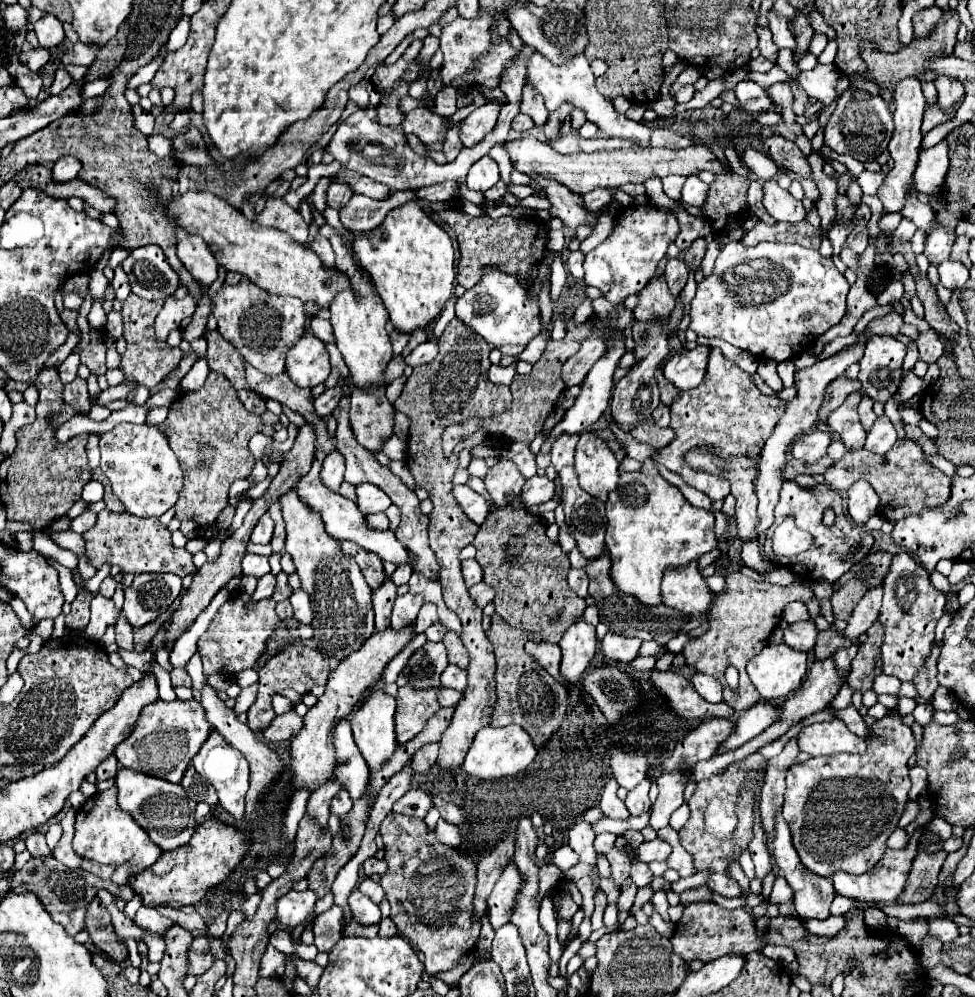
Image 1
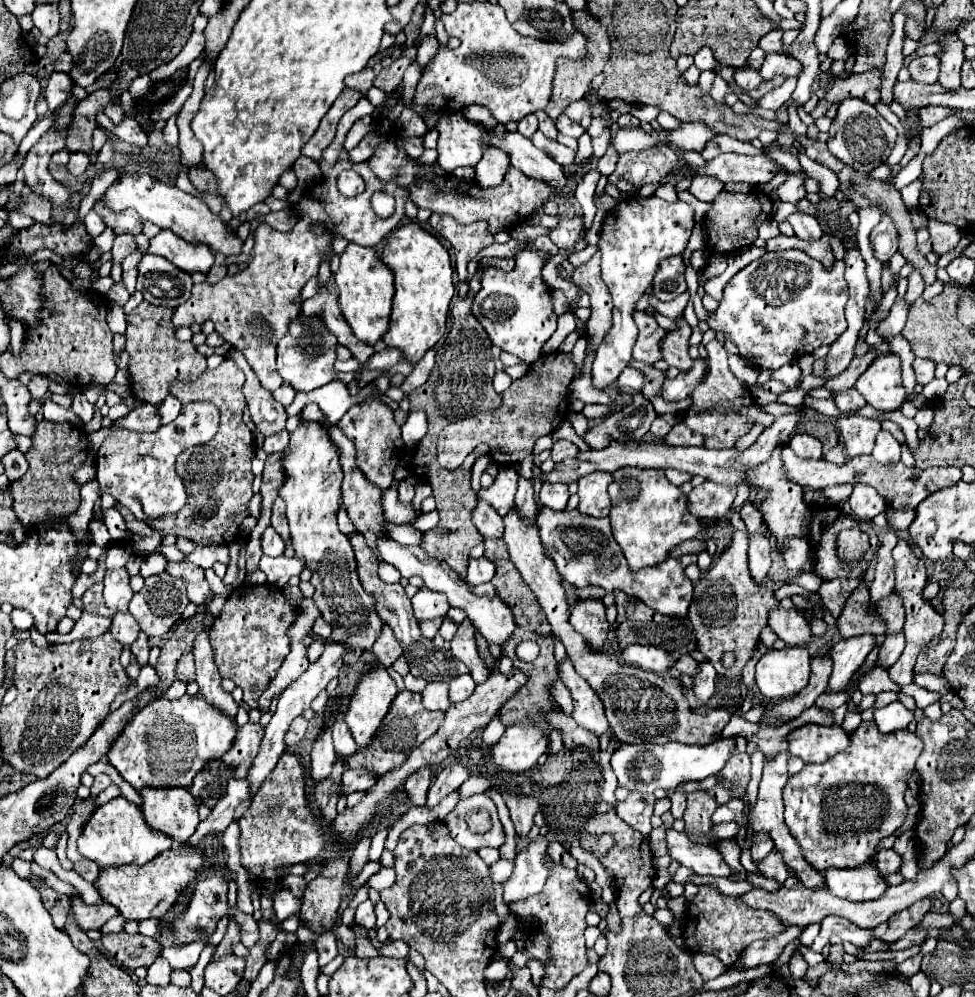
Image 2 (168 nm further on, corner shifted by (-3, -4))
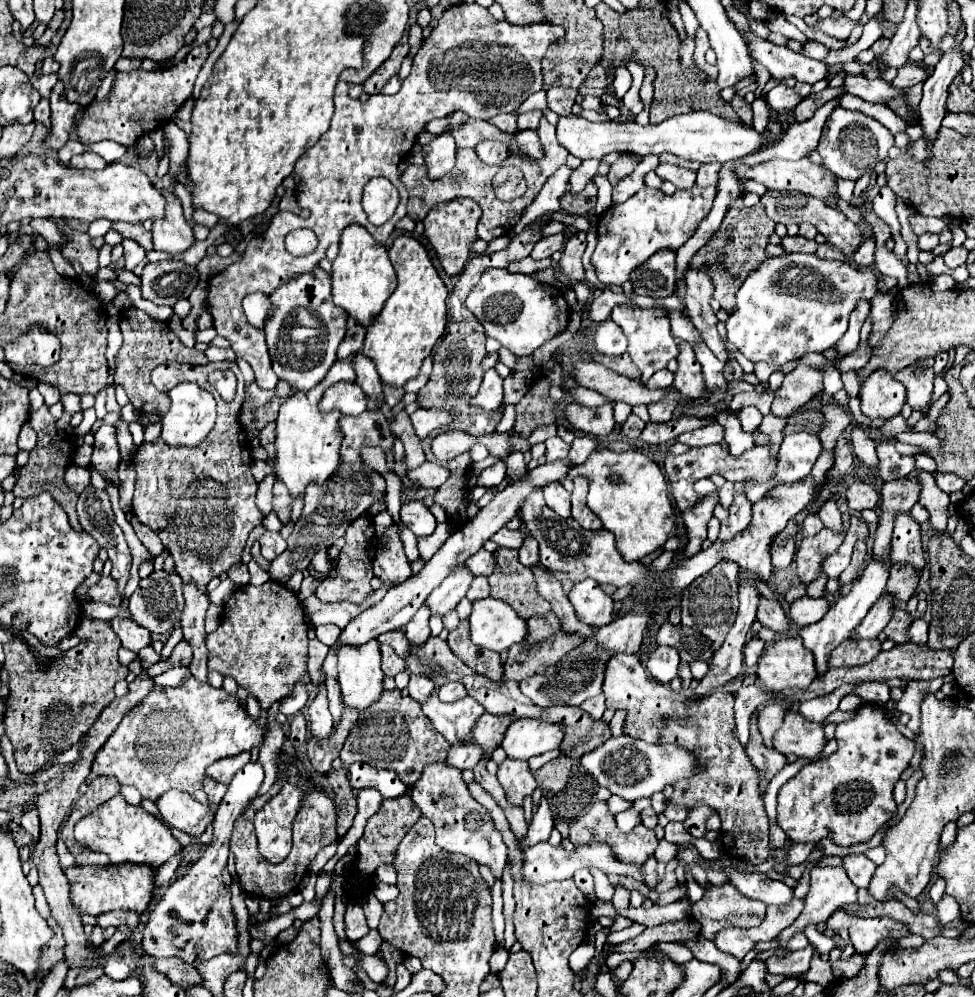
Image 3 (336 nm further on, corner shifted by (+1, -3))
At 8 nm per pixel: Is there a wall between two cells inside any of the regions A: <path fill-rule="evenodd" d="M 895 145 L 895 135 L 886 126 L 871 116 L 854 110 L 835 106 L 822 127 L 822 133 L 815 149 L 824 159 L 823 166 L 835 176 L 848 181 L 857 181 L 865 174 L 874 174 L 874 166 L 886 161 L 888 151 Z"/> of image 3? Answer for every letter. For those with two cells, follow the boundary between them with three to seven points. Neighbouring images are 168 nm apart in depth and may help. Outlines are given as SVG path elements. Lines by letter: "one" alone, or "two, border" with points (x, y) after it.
A: one

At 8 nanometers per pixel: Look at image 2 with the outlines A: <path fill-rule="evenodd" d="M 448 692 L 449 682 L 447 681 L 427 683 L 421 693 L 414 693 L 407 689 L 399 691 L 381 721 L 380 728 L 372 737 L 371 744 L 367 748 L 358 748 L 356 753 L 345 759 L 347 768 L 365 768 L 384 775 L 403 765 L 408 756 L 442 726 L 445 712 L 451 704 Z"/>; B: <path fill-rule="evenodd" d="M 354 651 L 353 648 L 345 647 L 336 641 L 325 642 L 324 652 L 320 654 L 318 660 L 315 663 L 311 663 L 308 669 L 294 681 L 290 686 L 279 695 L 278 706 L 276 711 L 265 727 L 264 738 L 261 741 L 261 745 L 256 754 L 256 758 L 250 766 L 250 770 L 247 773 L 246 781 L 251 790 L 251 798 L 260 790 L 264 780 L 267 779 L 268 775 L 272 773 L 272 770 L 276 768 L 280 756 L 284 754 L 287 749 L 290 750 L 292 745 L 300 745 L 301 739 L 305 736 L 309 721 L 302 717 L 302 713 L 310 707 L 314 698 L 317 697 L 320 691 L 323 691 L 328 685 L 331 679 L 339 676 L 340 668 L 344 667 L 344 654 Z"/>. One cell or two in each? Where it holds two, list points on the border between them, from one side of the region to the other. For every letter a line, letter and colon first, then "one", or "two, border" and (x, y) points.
A: two, border (421, 693), (420, 700), (426, 708), (429, 710), (438, 709), (444, 712)
B: two, border (301, 716), (298, 715), (285, 732), (284, 743), (287, 748)

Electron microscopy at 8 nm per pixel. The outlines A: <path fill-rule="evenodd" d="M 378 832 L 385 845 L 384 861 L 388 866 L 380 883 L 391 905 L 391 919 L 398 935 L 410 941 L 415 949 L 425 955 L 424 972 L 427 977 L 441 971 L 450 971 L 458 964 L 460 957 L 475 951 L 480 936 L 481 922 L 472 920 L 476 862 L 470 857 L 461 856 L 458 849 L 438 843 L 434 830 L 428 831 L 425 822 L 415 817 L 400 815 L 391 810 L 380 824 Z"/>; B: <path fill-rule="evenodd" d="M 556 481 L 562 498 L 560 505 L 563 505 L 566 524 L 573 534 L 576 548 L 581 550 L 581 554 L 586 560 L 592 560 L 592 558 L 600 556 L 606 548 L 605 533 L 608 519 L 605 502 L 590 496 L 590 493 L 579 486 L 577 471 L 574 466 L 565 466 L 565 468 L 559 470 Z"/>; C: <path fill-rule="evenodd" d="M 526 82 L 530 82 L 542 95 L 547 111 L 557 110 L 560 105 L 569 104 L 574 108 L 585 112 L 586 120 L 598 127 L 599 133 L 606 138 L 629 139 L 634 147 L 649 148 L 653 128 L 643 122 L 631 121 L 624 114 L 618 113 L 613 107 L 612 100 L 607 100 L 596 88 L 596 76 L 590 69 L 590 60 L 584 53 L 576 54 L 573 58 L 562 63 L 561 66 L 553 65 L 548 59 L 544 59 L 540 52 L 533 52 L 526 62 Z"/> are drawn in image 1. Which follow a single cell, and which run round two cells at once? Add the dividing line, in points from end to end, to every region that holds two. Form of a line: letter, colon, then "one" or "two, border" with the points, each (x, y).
A: one
B: one
C: one

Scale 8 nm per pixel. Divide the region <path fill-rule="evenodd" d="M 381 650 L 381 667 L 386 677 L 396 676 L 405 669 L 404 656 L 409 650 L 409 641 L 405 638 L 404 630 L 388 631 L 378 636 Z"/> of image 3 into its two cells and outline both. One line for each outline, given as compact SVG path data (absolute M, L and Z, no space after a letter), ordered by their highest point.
M394 630L388 631L385 634L380 634L377 642L389 644L402 659L406 651L409 650L409 641L405 638L404 630Z
M379 643L381 650L381 667L386 677L396 676L405 669L404 660L396 654L389 644Z

